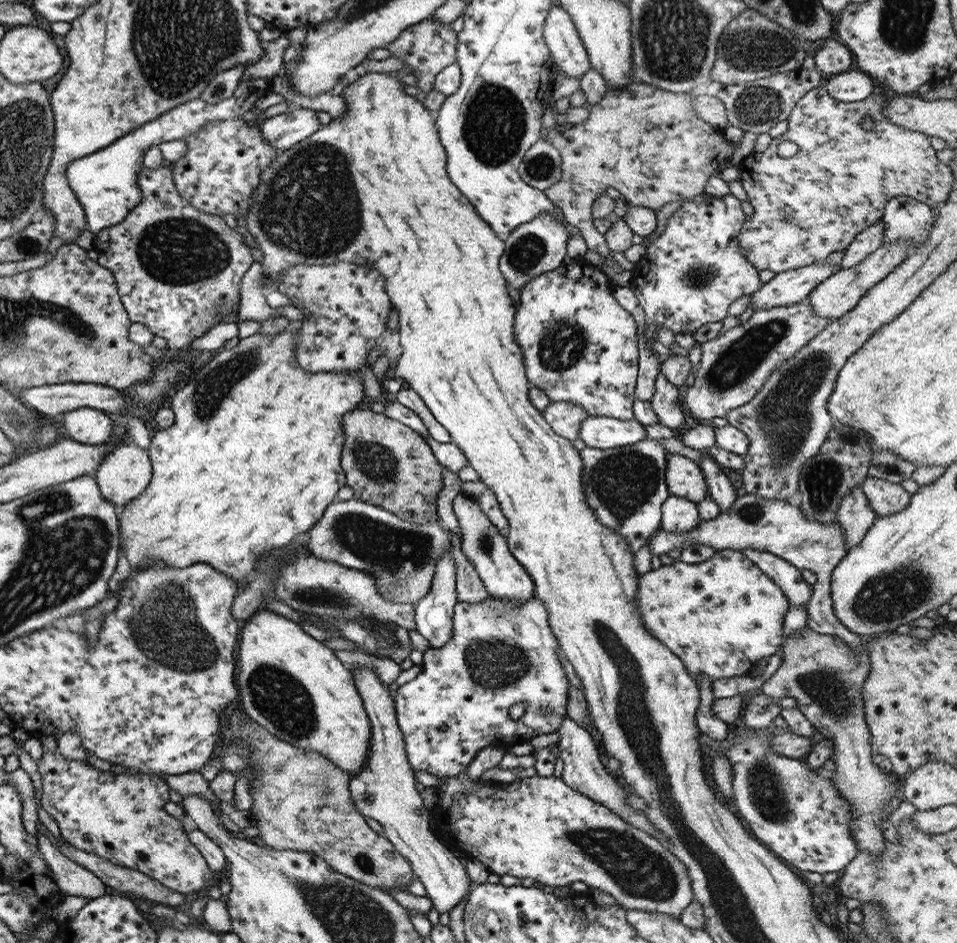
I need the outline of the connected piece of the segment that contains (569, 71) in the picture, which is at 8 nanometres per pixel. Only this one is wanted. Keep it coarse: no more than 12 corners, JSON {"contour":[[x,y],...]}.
{"contour":[[550,7],[542,36],[563,76],[581,80],[590,68],[567,12]]}

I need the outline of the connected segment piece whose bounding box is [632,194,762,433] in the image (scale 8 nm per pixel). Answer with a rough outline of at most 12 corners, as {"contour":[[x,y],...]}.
{"contour":[[701,194],[666,218],[632,282],[658,358],[649,405],[684,428],[650,349],[657,326],[692,334],[761,285],[741,252],[746,216]]}

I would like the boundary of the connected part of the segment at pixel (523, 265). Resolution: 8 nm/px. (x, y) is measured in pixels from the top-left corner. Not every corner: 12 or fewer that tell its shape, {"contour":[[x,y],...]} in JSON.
{"contour":[[542,212],[503,238],[507,289],[555,270],[568,232]]}

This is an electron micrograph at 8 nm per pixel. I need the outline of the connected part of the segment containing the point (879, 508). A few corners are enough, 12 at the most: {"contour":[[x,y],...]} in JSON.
{"contour":[[866,475],[859,487],[876,517],[903,511],[899,483]]}

